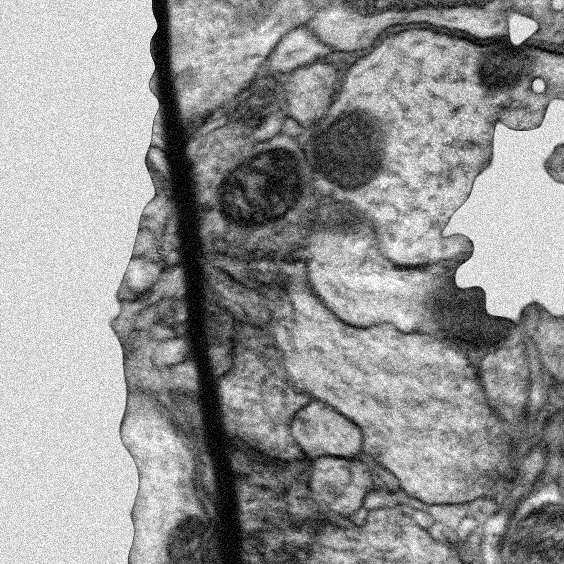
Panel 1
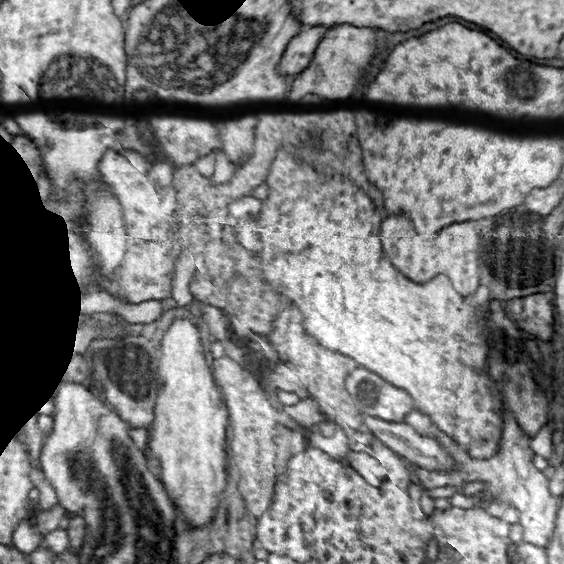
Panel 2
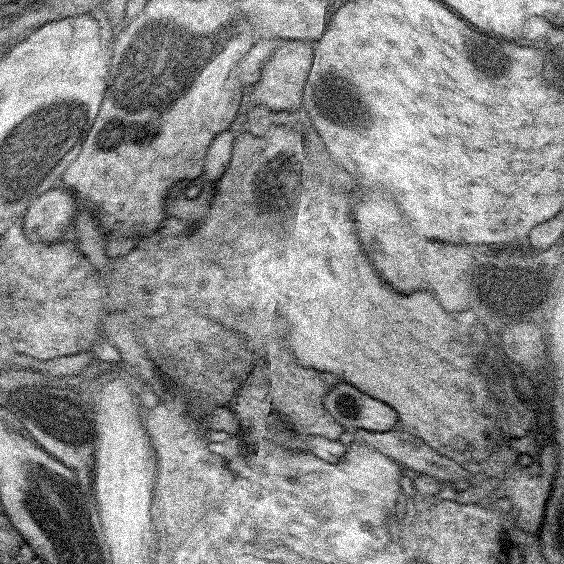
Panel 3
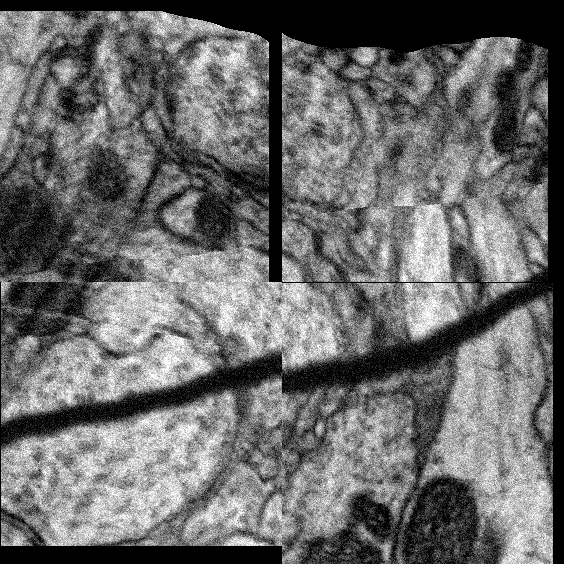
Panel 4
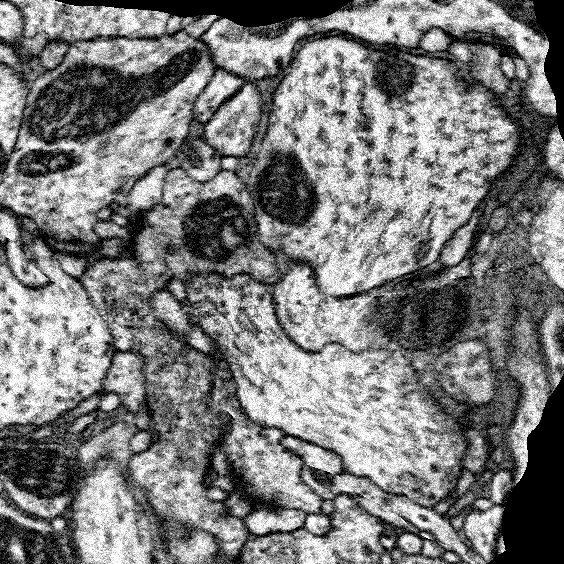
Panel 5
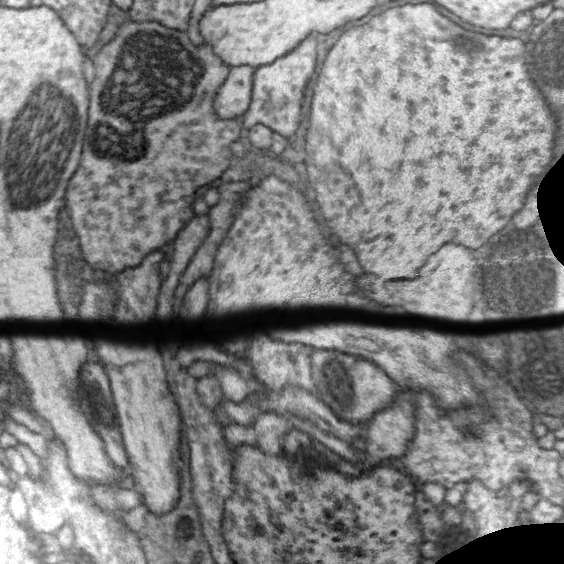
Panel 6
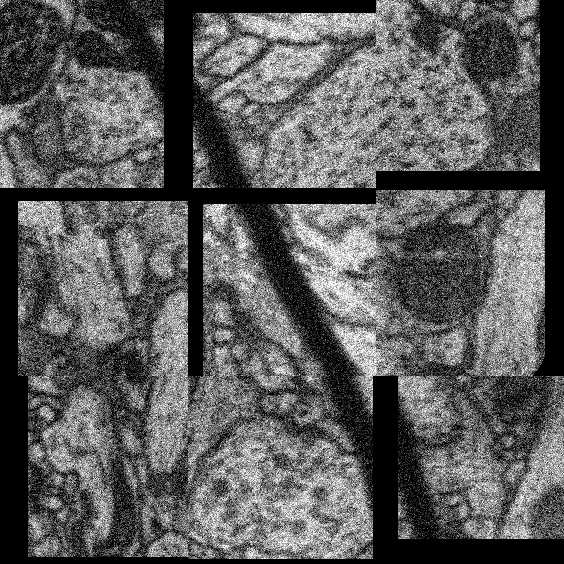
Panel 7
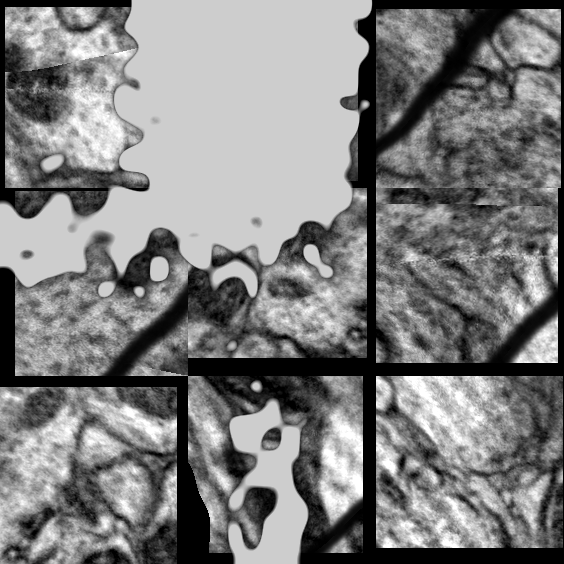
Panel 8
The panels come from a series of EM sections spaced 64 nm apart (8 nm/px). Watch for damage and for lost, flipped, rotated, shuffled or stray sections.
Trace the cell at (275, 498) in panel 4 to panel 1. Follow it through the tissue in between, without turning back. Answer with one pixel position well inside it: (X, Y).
(300, 48)

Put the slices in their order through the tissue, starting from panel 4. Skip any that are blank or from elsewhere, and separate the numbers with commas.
4, 6, 7, 2, 3, 5, 8, 1

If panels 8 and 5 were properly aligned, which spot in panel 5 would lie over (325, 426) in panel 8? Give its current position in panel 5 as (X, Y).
(80, 509)

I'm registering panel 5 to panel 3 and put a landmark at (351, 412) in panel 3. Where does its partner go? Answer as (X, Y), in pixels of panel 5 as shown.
(326, 479)

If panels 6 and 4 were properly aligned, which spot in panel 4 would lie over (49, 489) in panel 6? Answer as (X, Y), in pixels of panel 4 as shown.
(536, 213)

